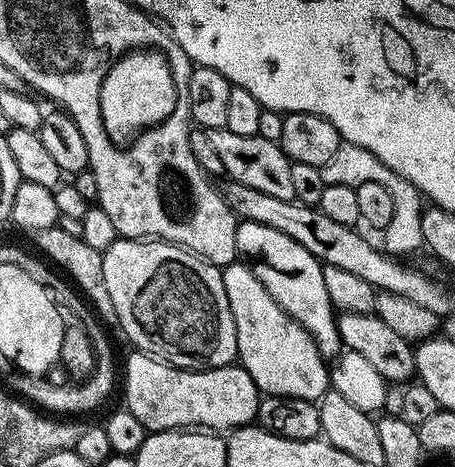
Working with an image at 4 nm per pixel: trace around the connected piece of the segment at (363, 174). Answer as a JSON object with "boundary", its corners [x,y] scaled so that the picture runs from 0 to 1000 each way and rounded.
{"boundary":[[[752,306],[738,321],[738,332],[723,347],[712,347],[712,355],[703,360],[703,381],[712,381],[712,390],[721,394],[745,394],[747,398],[774,398],[787,403],[800,390],[835,390],[835,398],[848,400],[853,415],[862,415],[862,433],[870,433],[870,441],[879,450],[901,445],[901,505],[857,505],[844,520],[846,537],[859,548],[892,552],[899,540],[910,540],[921,529],[934,525],[932,484],[927,482],[927,458],[932,452],[932,422],[925,411],[914,411],[905,398],[905,390],[897,390],[888,381],[879,381],[879,373],[870,373],[870,364],[844,355],[844,347],[835,347],[835,338],[826,338],[826,330],[815,330],[811,321],[800,321],[800,313],[782,313],[780,308]]]}

